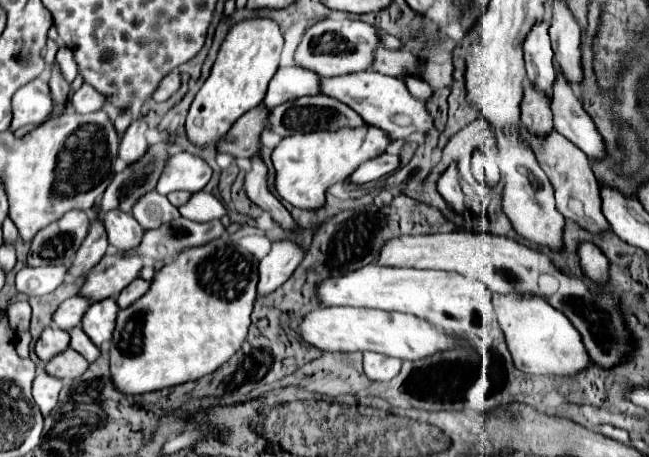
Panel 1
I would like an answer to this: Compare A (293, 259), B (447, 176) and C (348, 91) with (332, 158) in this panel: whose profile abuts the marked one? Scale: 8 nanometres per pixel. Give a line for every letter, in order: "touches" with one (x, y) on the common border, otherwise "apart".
A: apart
B: apart
C: touches (380, 128)

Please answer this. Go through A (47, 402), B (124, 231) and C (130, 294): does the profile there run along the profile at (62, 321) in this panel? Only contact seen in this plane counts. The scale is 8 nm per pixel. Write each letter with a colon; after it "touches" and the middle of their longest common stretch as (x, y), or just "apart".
A: apart
B: apart
C: apart

